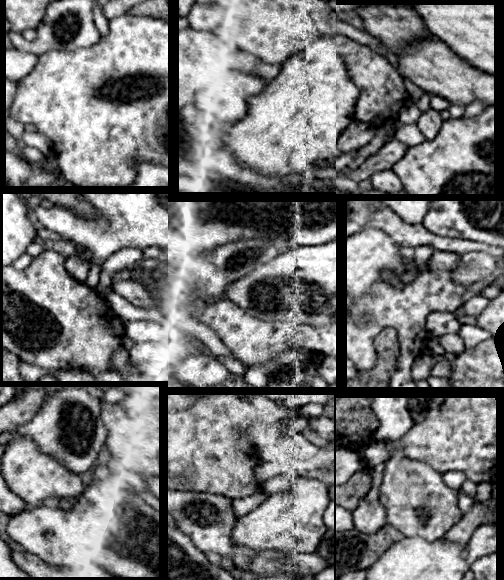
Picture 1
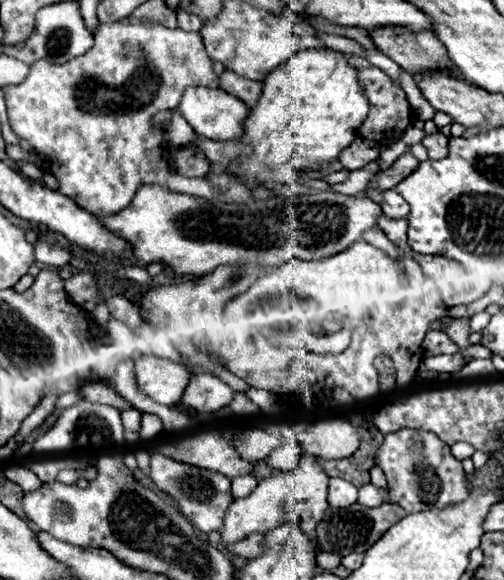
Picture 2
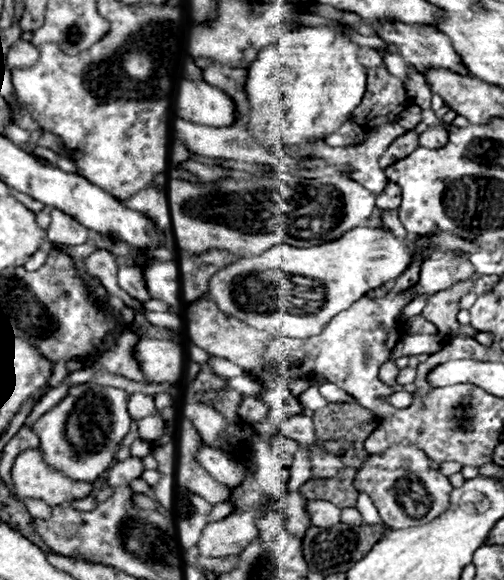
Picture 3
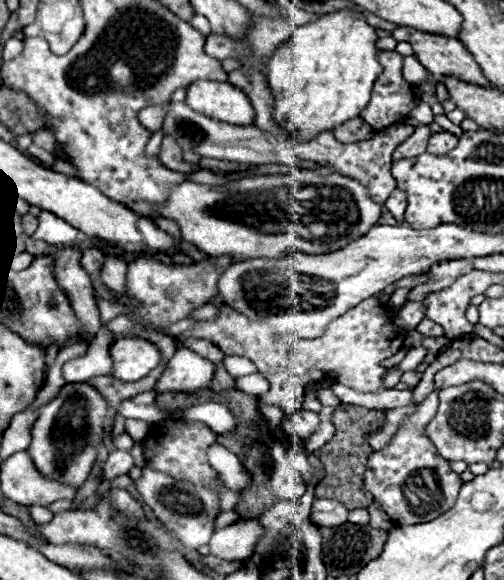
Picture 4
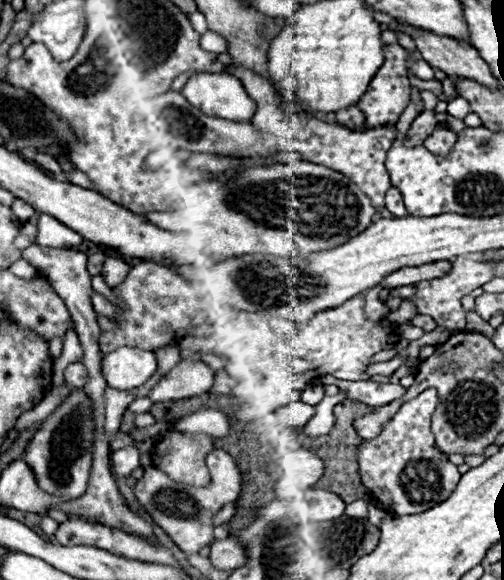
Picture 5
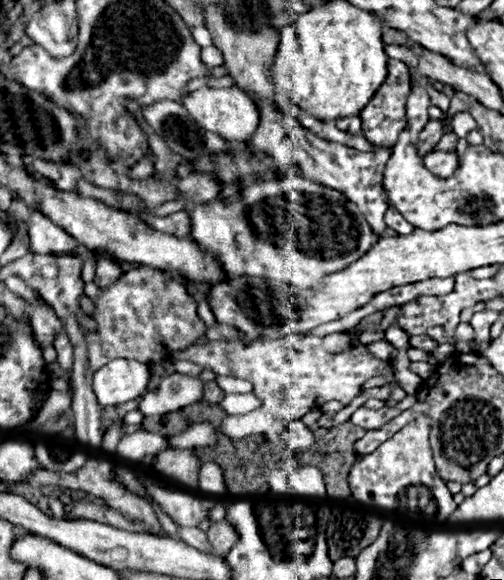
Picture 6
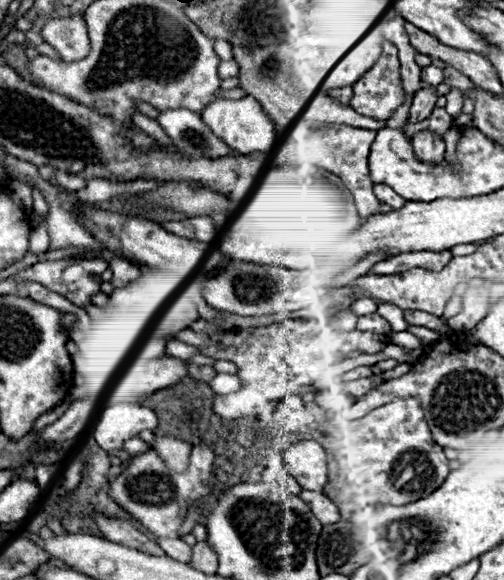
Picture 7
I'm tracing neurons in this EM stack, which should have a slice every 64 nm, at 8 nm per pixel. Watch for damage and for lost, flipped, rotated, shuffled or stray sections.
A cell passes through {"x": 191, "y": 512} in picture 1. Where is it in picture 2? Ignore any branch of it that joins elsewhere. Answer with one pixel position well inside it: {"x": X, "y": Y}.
{"x": 202, "y": 496}

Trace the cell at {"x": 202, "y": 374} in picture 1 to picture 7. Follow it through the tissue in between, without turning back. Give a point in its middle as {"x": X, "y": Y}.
{"x": 160, "y": 374}

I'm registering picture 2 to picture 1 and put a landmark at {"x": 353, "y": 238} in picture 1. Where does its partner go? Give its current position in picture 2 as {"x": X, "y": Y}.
{"x": 337, "y": 253}

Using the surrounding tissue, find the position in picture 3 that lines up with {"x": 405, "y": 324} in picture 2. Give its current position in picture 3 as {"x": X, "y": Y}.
{"x": 386, "y": 306}

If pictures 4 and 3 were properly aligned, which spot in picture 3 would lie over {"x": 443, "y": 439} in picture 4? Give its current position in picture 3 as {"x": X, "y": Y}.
{"x": 434, "y": 439}

